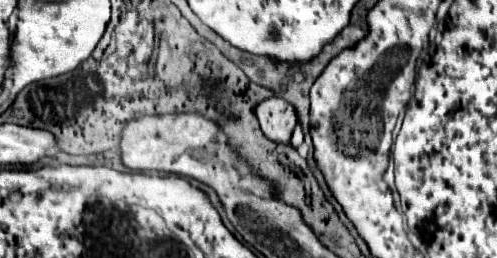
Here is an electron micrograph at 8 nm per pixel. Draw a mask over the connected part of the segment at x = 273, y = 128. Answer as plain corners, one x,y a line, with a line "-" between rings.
271,96
269,100
263,100
257,106
257,118
261,122
261,130
273,142
289,144
297,124
297,114
295,108
287,100
279,96

